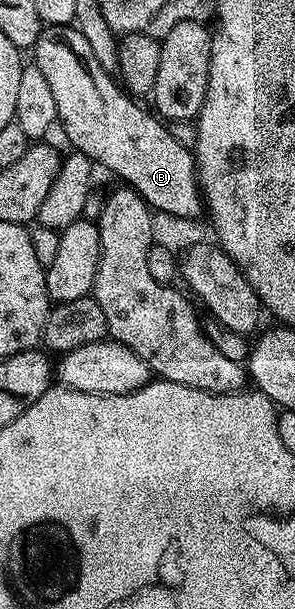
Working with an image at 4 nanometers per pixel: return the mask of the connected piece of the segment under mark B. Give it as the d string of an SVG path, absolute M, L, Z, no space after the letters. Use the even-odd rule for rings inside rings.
M76 26L46 27L37 39L37 47L32 49L31 56L51 86L60 127L65 127L65 136L73 143L72 147L76 151L83 153L94 165L101 167L102 164L107 171L114 172L121 179L118 181L135 189L154 213L179 220L197 220L200 217L201 210L203 212L203 188L199 183L194 153L190 149L188 152L148 107L140 108L136 104L138 101L126 95L114 77L103 72L90 43Z

